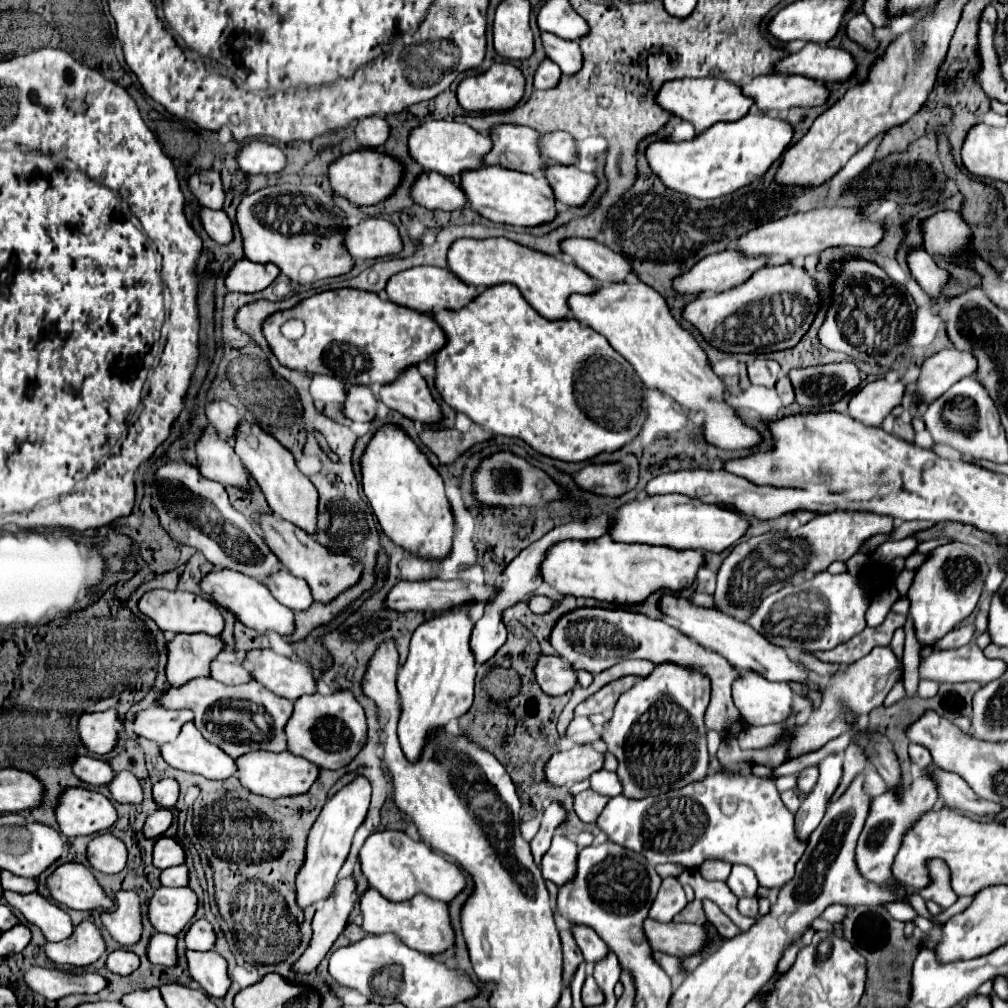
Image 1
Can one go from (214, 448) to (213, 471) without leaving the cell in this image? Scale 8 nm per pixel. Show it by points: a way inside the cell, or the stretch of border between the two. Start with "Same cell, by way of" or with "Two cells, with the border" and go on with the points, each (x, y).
Same cell, by way of (212, 460)

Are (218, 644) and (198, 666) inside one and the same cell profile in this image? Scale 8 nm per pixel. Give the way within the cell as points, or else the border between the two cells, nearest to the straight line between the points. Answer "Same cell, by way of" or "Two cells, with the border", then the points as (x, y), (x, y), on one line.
Same cell, by way of (206, 654)

